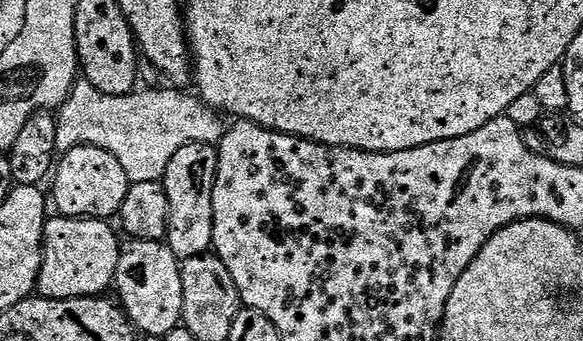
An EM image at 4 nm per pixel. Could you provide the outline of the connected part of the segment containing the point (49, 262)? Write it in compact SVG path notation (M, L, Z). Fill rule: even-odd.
M49 217L44 226L44 263L38 294L42 298L98 298L113 289L122 242L102 218Z

